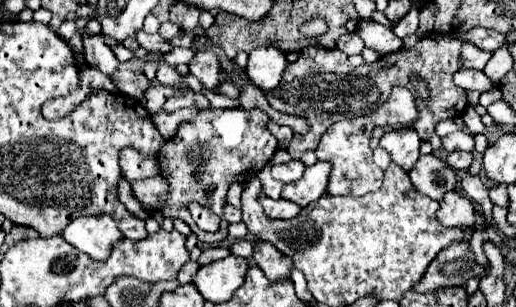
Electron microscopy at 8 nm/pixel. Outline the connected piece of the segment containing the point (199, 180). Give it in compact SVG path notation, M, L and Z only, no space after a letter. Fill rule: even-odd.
M206 109L200 111L196 119L182 123L176 135L166 141L158 153L160 171L170 183L168 199L162 205L162 213L172 219L182 219L190 225L190 229L198 235L200 241L206 243L220 243L228 237L228 223L220 221L220 229L216 233L208 233L198 229L188 211L190 201L198 201L200 205L208 207L212 213L222 215L222 207L226 203L226 191L232 183L246 183L256 177L262 167L272 159L274 151L278 149L276 137L268 129L270 117L260 109ZM214 185L216 191L212 193L210 201L204 197L204 191Z

